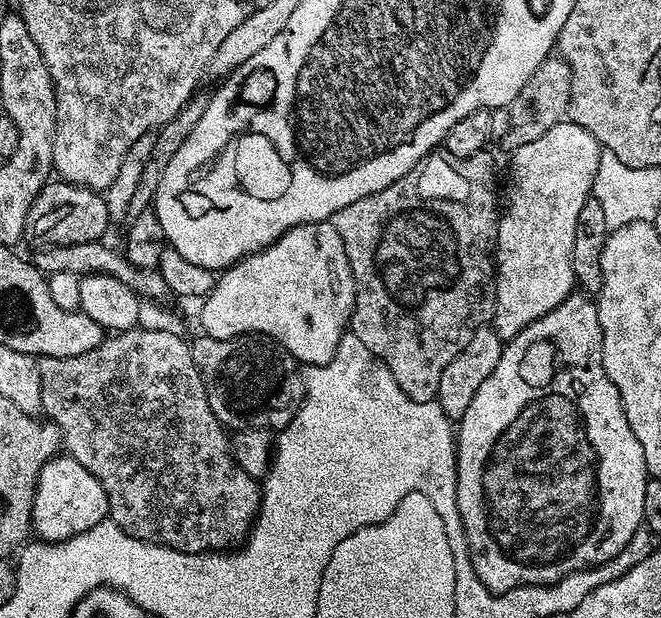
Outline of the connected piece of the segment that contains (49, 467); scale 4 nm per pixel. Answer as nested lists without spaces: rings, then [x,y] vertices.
[[[57,454],[46,462],[46,466],[42,466],[32,507],[32,532],[40,535],[37,537],[41,541],[69,540],[98,526],[107,516],[108,503],[102,482],[98,482],[98,478],[94,478],[82,462],[67,454]]]

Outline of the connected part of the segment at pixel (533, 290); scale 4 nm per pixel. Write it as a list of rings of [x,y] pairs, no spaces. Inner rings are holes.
[[[561,122],[550,126],[542,138],[526,142],[526,146],[511,153],[512,189],[508,192],[508,205],[505,208],[503,205],[496,226],[496,306],[492,309],[490,321],[500,340],[513,340],[519,332],[526,330],[526,326],[530,326],[530,322],[538,322],[542,314],[550,314],[550,310],[571,296],[577,287],[578,273],[572,265],[574,229],[578,226],[582,206],[592,196],[601,151],[599,142],[582,130],[582,126]]]

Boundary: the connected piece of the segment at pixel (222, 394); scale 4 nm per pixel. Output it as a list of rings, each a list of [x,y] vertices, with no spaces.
[[[203,334],[197,336],[197,340],[193,339],[190,344],[194,366],[198,366],[200,377],[206,386],[206,398],[210,402],[210,410],[214,410],[214,414],[225,429],[279,430],[285,428],[296,417],[296,411],[304,400],[304,376],[301,365],[277,340],[259,334],[231,336],[221,340]]]

